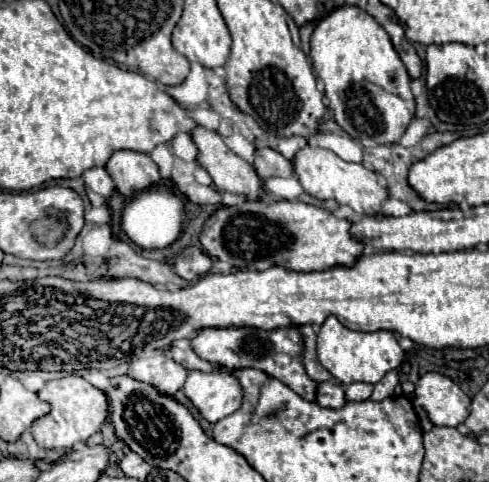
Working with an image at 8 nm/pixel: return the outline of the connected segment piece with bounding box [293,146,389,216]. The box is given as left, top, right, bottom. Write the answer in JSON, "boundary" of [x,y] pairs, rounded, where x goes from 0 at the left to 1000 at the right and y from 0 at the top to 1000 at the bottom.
{"boundary":[[[624,303],[620,311],[607,315],[607,328],[599,332],[599,349],[603,349],[603,365],[611,369],[628,402],[652,415],[673,415],[681,407],[693,423],[718,427],[730,444],[771,448],[779,444],[783,419],[796,415],[791,390],[775,382],[775,365],[763,353],[751,353],[738,340],[706,336],[677,311],[652,303]]]}

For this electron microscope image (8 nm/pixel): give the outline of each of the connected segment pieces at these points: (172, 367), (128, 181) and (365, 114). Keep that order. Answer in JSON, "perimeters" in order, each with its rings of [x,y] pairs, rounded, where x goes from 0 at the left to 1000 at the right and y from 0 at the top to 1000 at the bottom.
{"perimeters":[[[[337,734],[280,743],[268,755],[268,780],[317,801],[325,813],[333,813],[342,822],[354,822],[362,809],[374,805],[382,776],[387,776],[382,763],[374,763],[358,747],[342,743]]],[[[272,311],[231,315],[215,353],[231,369],[239,398],[256,411],[272,407],[272,398],[284,398],[292,390],[305,390],[309,382],[329,378],[325,349],[309,332],[309,324]]],[[[693,12],[673,33],[656,37],[636,71],[636,108],[640,145],[665,174],[665,199],[673,203],[673,224],[689,257],[730,290],[763,290],[767,299],[812,299],[849,245],[849,203],[836,183],[836,154],[824,137],[816,112],[808,108],[800,79],[787,58],[734,12]]]]}

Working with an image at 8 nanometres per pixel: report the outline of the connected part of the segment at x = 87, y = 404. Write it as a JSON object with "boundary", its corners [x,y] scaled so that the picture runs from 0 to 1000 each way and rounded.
{"boundary":[[[133,780],[125,788],[96,793],[92,805],[80,813],[80,826],[96,830],[104,842],[104,855],[72,871],[63,884],[63,900],[88,938],[86,961],[96,961],[88,959],[88,950],[96,950],[92,942],[96,934],[133,938],[145,934],[157,917],[178,917],[194,896],[202,896],[207,880],[219,867],[223,838],[215,817],[186,801],[178,788],[170,788],[166,780]]]}

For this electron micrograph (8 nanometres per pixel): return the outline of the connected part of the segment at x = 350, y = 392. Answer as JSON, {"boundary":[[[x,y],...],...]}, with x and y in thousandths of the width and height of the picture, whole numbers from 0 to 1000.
{"boundary":[[[730,793],[730,797],[706,801],[701,809],[706,809],[706,830],[710,830],[710,834],[742,834],[742,830],[755,830],[755,826],[759,826],[763,801],[759,801],[759,797]]]}

